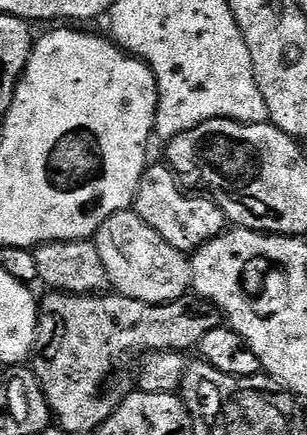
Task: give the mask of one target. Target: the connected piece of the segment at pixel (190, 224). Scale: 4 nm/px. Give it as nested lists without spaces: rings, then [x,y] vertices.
[[[147,165],[138,185],[132,209],[140,216],[140,220],[144,220],[144,224],[148,224],[148,228],[154,229],[159,236],[164,236],[164,240],[168,240],[172,248],[193,252],[199,250],[206,242],[212,241],[213,238],[219,238],[225,234],[228,229],[228,219],[224,211],[214,203],[213,198],[198,192],[185,194],[181,188],[183,189],[179,179],[169,166]]]

